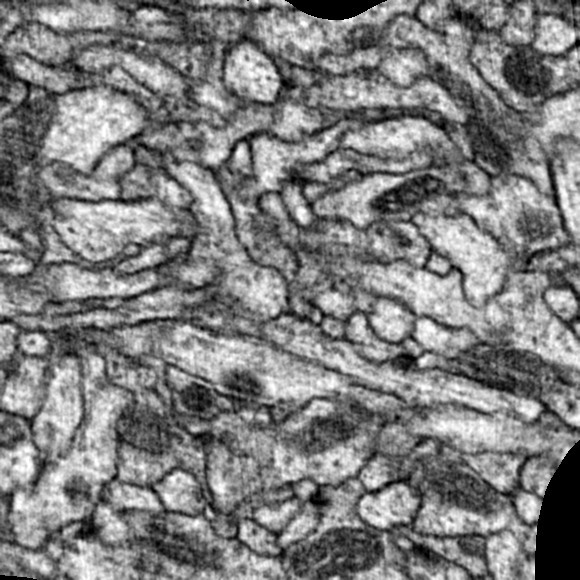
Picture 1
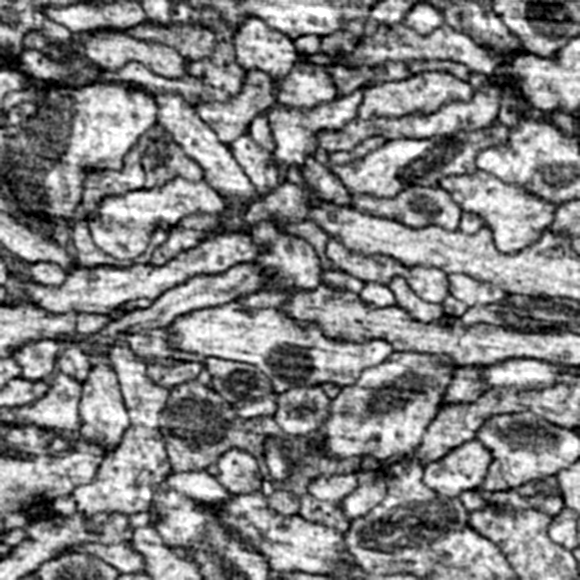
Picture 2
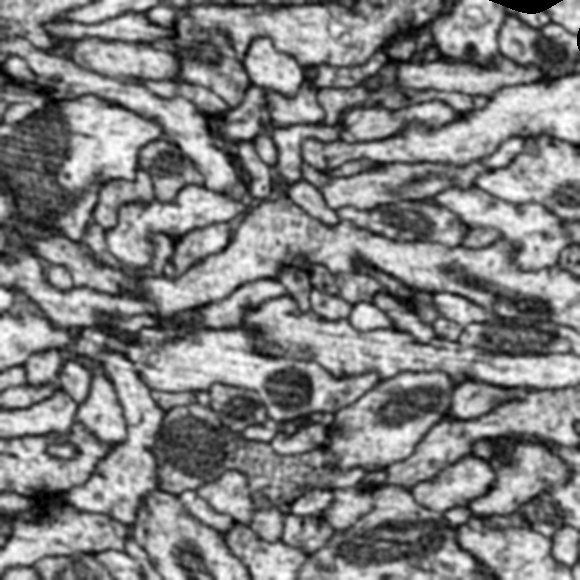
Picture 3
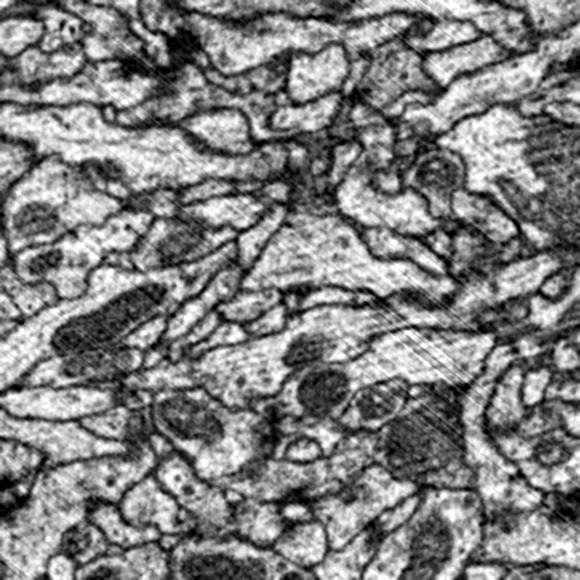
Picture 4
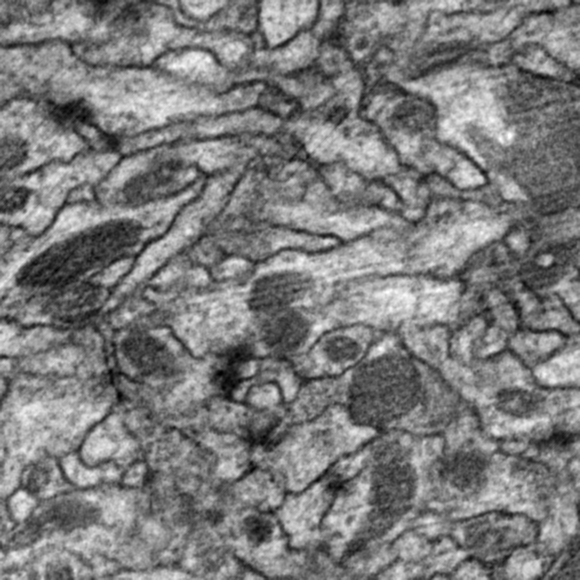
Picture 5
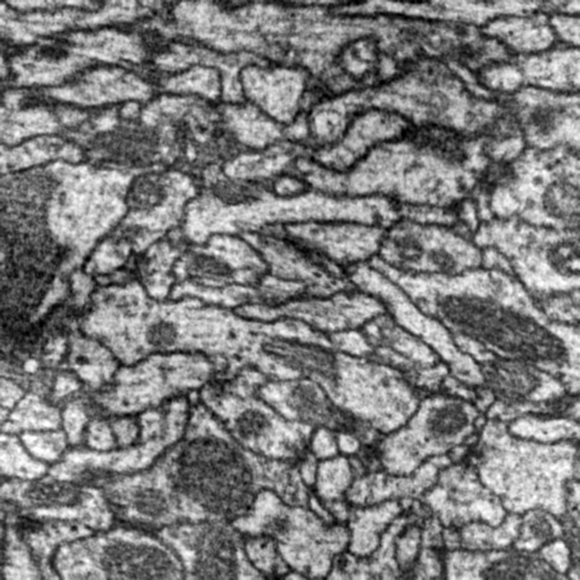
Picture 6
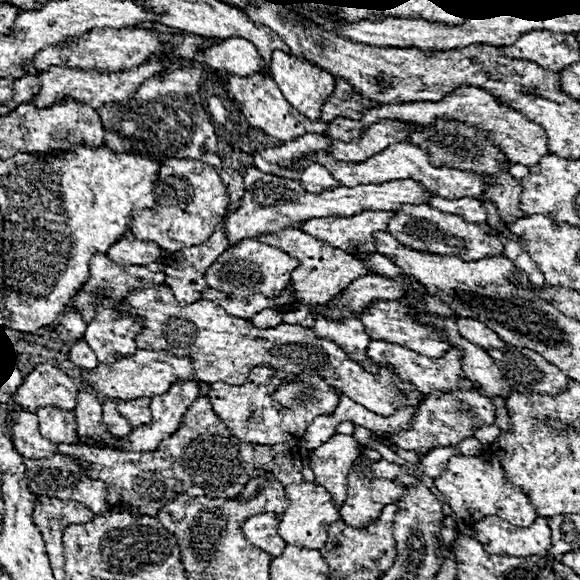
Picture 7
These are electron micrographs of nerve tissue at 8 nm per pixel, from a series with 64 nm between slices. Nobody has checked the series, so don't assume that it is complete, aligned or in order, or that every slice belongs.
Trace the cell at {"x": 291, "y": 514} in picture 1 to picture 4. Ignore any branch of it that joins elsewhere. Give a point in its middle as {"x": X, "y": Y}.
{"x": 301, "y": 513}

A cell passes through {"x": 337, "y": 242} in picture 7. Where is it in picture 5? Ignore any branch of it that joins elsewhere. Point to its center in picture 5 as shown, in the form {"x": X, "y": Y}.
{"x": 210, "y": 158}

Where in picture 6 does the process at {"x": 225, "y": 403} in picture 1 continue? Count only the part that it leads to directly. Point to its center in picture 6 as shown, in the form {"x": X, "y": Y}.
{"x": 252, "y": 423}

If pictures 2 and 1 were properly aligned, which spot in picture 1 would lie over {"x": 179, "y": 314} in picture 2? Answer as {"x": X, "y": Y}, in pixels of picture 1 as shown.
{"x": 143, "y": 320}

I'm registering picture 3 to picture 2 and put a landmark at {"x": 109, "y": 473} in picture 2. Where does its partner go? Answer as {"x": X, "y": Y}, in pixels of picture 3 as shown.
{"x": 104, "y": 482}

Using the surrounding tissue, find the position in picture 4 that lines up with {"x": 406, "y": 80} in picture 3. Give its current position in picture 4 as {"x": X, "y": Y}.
{"x": 176, "y": 88}

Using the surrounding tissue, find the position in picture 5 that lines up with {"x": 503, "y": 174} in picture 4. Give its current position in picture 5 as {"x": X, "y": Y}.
{"x": 471, "y": 122}

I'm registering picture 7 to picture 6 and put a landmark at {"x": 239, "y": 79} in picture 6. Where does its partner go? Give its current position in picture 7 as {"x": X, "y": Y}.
{"x": 270, "y": 63}

